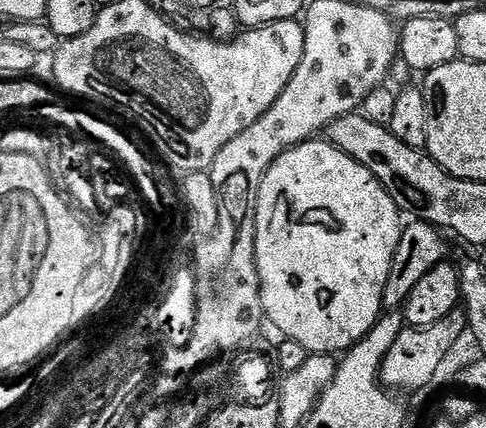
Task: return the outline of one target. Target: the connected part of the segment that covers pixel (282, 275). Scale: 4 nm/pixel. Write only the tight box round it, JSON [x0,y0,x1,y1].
[255,141,404,355]

